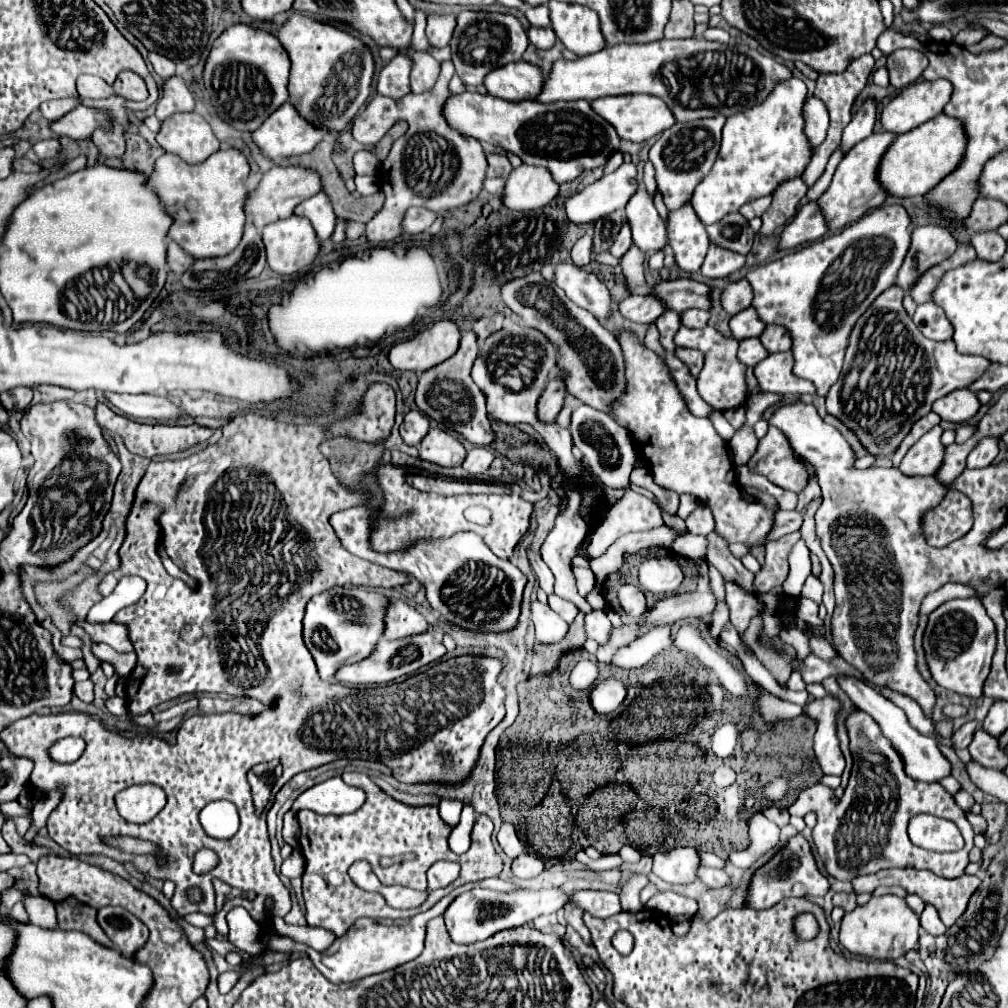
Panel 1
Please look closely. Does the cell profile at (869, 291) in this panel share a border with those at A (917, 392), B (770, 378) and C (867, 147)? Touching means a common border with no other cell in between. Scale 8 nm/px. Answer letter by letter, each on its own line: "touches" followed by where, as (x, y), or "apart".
A: touches (849, 337)
B: touches (801, 377)
C: touches (857, 219)

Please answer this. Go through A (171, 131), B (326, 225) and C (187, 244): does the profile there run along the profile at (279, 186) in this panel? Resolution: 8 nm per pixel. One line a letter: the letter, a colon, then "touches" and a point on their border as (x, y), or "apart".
A: apart
B: touches (304, 199)
C: touches (244, 202)

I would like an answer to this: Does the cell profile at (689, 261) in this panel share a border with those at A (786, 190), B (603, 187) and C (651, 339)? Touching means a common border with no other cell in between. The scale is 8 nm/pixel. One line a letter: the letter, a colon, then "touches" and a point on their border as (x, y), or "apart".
A: apart
B: apart
C: apart

